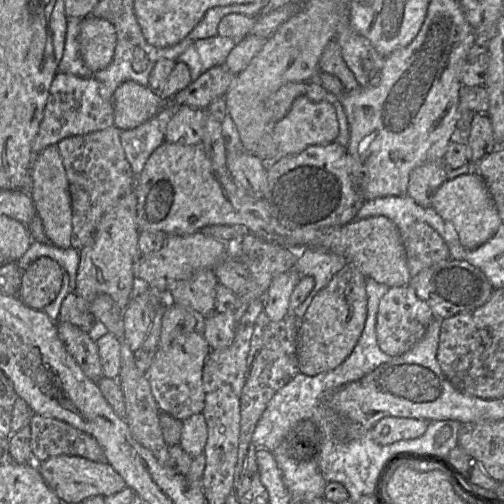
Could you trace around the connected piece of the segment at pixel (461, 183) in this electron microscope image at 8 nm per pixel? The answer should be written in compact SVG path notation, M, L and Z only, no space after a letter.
M474 171L446 180L435 192L430 208L454 227L461 245L467 250L483 245L502 224L484 179Z

